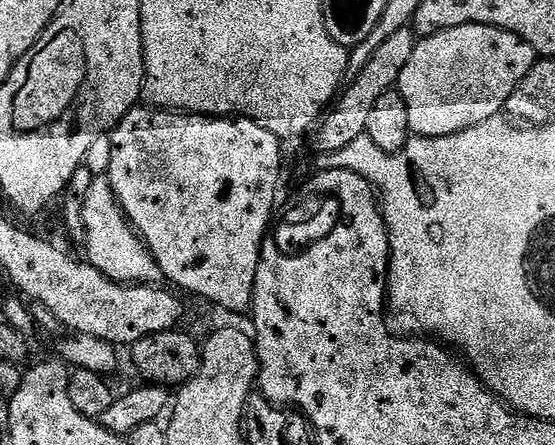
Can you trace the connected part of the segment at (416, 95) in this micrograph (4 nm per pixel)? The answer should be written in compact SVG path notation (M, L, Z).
M463 25L450 31L420 37L414 47L414 55L402 67L398 91L406 103L410 114L410 127L417 137L445 137L458 131L466 131L491 117L501 116L507 106L514 87L526 79L526 75L536 66L538 54L518 35L502 31L489 25Z

